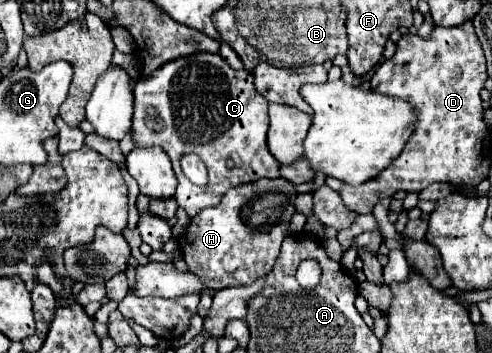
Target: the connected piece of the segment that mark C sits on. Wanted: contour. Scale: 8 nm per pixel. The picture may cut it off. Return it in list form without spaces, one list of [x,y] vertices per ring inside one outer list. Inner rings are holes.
[[[197,53],[197,55],[187,57],[187,59],[183,57],[183,59],[177,59],[177,61],[169,61],[167,65],[163,65],[161,69],[157,69],[155,73],[151,73],[149,77],[139,79],[137,85],[135,85],[133,95],[135,95],[135,113],[133,113],[133,127],[131,127],[131,129],[133,129],[135,145],[159,145],[159,147],[163,147],[163,149],[167,151],[167,155],[171,157],[171,163],[173,163],[177,181],[179,181],[177,191],[175,191],[175,199],[177,199],[177,205],[183,207],[183,209],[187,211],[189,217],[197,215],[197,213],[199,213],[201,209],[205,209],[205,207],[215,207],[215,205],[221,201],[221,197],[223,197],[231,187],[235,187],[235,185],[249,183],[249,181],[257,181],[257,179],[261,179],[261,177],[271,177],[271,179],[273,179],[273,177],[279,177],[279,163],[275,161],[275,157],[271,157],[271,153],[269,153],[269,149],[267,149],[267,143],[265,143],[265,135],[267,135],[267,99],[255,89],[251,71],[247,71],[247,69],[231,69],[219,55]],[[185,153],[197,153],[197,155],[203,159],[203,163],[207,165],[207,171],[209,171],[209,183],[207,183],[205,187],[193,185],[193,183],[183,175],[183,171],[181,171],[181,167],[179,167],[179,159],[181,159],[181,155],[185,155]],[[227,159],[231,159],[231,161],[235,163],[233,169],[227,167]]]

